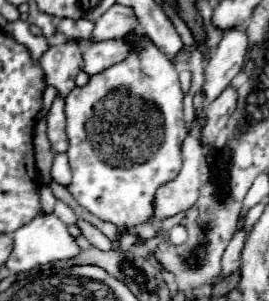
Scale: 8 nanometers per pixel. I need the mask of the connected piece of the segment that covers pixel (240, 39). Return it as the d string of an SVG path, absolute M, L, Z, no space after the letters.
M230 29L224 33L214 55L210 55L204 65L202 99L206 103L214 101L232 83L236 73L246 63L246 51L248 51L248 39L244 31Z

